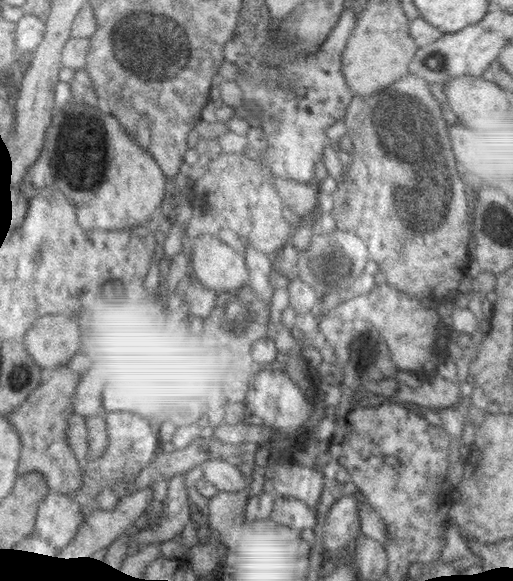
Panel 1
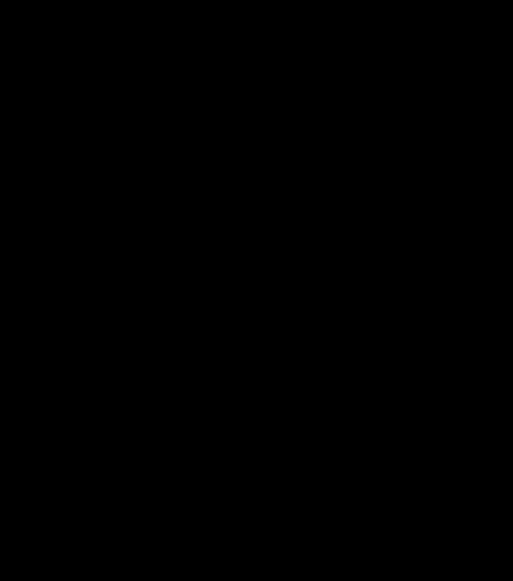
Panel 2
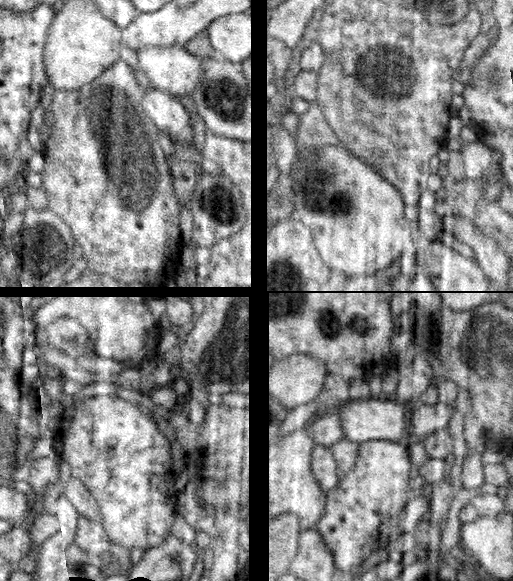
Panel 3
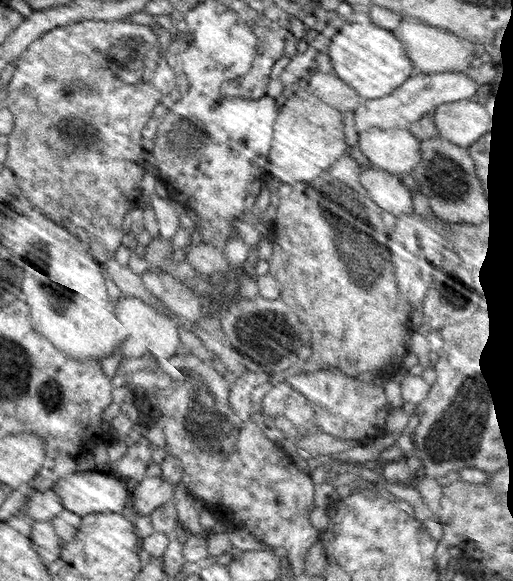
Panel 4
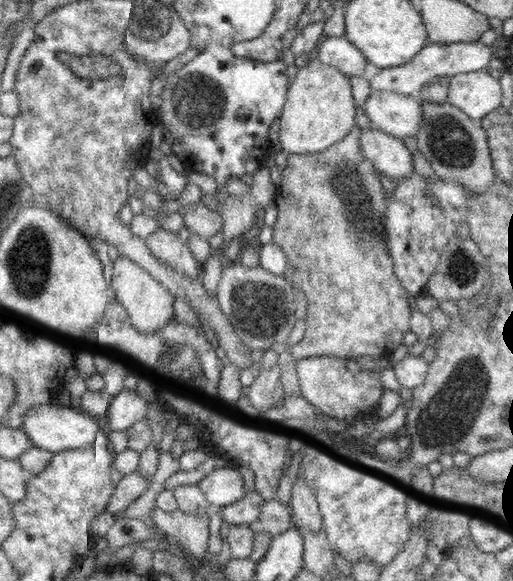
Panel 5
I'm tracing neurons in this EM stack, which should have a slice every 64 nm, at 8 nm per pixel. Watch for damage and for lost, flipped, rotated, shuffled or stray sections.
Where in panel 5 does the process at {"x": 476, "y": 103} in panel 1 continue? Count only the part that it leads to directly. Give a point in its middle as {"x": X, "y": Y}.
{"x": 397, "y": 116}

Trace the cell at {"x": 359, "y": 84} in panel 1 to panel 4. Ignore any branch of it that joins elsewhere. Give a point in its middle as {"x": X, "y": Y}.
{"x": 307, "y": 137}

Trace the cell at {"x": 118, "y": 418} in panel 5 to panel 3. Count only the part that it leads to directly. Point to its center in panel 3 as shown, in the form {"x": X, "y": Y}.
{"x": 428, "y": 419}

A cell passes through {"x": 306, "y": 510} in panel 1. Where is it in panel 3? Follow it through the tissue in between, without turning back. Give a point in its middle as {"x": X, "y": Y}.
{"x": 12, "y": 546}

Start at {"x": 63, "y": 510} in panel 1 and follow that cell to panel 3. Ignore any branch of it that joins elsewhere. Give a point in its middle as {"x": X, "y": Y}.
{"x": 311, "y": 563}

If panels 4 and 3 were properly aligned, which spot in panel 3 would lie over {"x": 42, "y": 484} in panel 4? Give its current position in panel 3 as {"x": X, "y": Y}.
{"x": 315, "y": 409}

